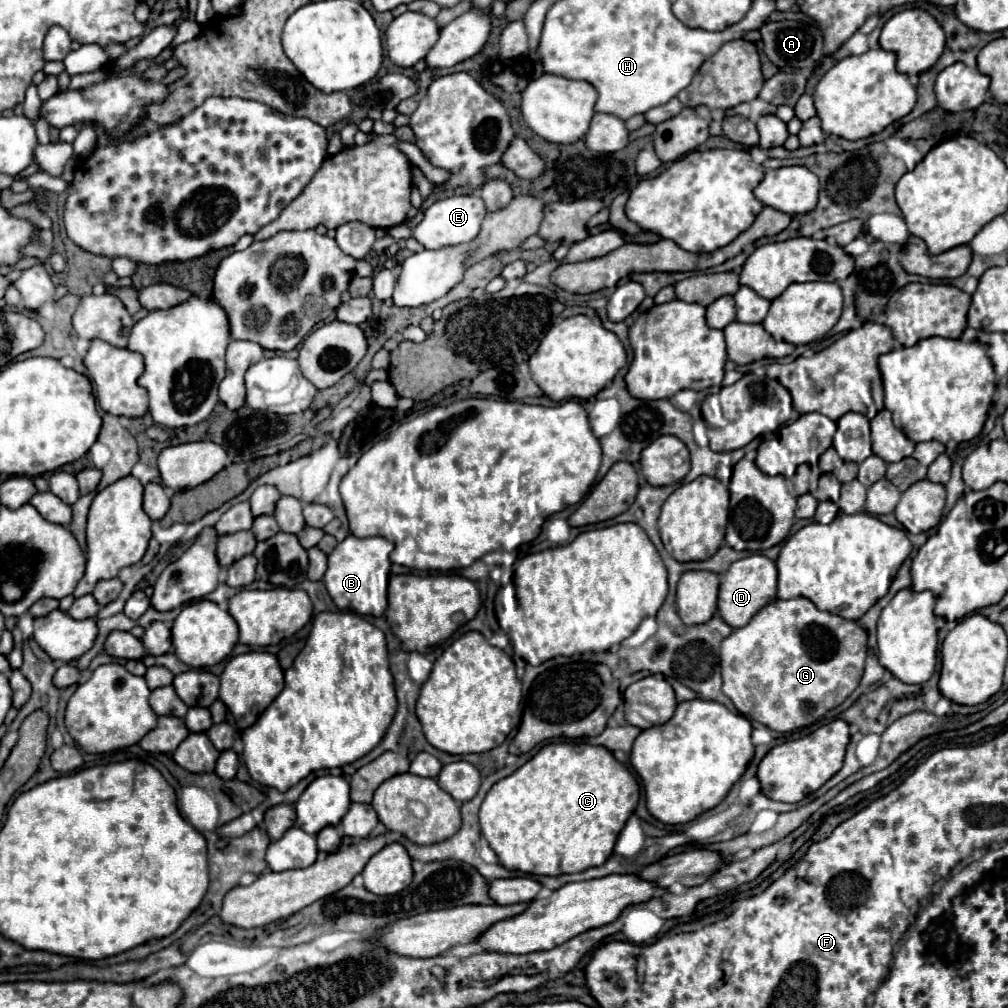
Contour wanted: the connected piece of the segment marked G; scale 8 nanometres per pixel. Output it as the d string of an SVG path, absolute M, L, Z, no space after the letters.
M796 597L796 599L788 599L788 601L782 601L782 599L776 599L772 601L770 605L766 605L764 609L760 609L748 625L740 627L740 629L734 629L732 635L728 635L722 645L720 645L720 669L722 669L722 691L726 697L732 699L734 707L746 715L748 719L754 719L754 721L760 721L762 725L774 729L774 731L794 731L794 729L800 729L800 727L806 727L810 723L814 723L816 719L820 719L824 713L828 713L830 709L838 707L840 703L844 703L844 699L858 687L860 683L860 677L864 673L864 661L866 661L866 631L856 623L856 621L848 621L840 615L834 615L834 613L828 613L828 611L818 611L816 605L806 599L806 597Z

